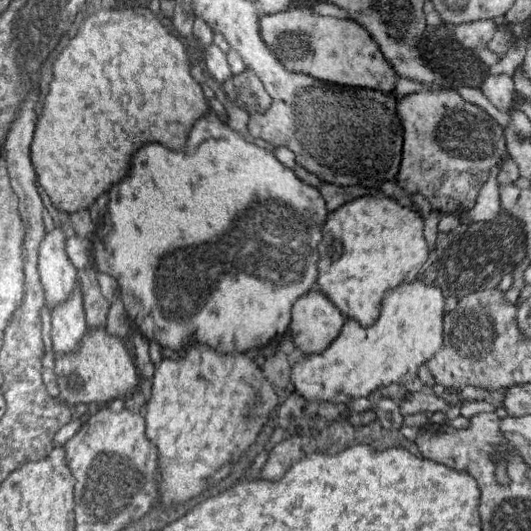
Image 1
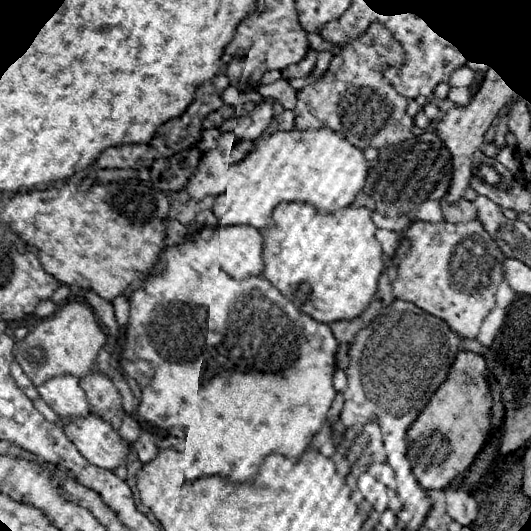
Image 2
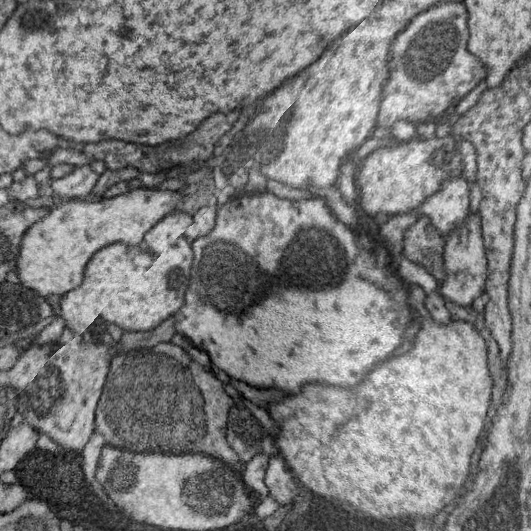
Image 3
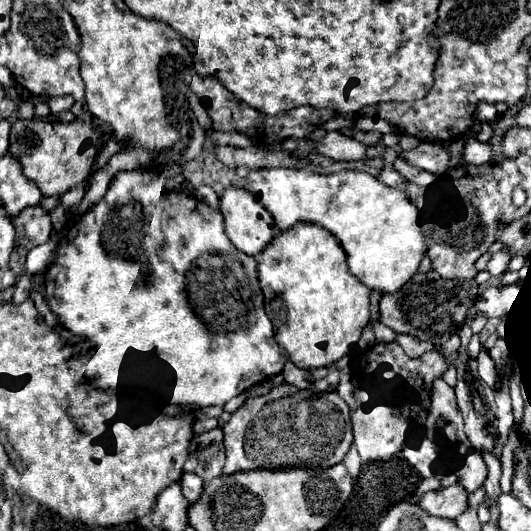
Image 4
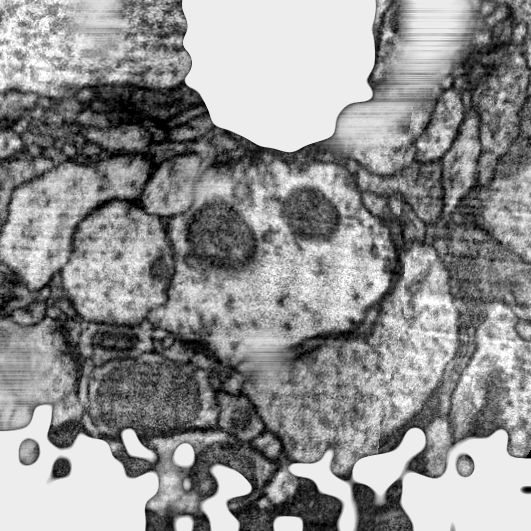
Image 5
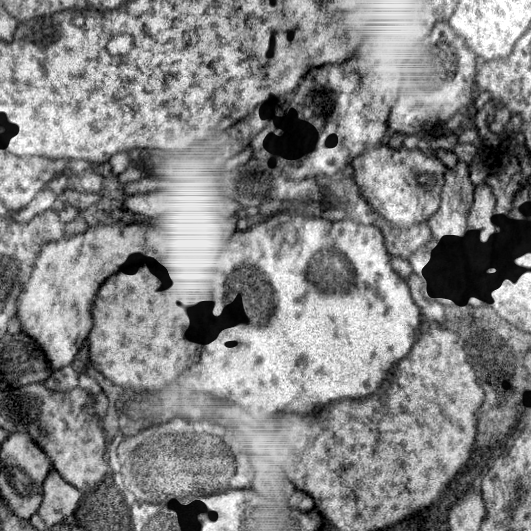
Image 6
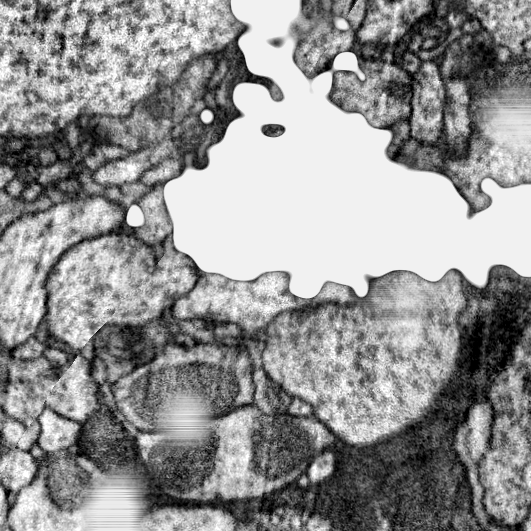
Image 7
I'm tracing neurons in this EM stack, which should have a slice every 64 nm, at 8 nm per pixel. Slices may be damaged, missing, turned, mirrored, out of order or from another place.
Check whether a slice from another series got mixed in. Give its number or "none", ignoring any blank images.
none

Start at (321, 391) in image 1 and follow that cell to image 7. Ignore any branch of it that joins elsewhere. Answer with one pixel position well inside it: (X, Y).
(9, 290)

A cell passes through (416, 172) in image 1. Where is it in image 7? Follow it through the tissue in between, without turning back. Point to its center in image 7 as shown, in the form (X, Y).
(26, 390)

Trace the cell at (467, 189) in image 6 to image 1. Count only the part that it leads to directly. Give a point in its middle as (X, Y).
(68, 325)

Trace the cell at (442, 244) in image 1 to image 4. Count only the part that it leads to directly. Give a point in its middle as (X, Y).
(433, 310)

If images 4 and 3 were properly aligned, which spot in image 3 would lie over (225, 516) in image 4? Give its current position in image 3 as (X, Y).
(228, 497)

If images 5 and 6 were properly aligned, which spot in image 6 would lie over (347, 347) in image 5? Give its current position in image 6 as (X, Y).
(364, 412)

